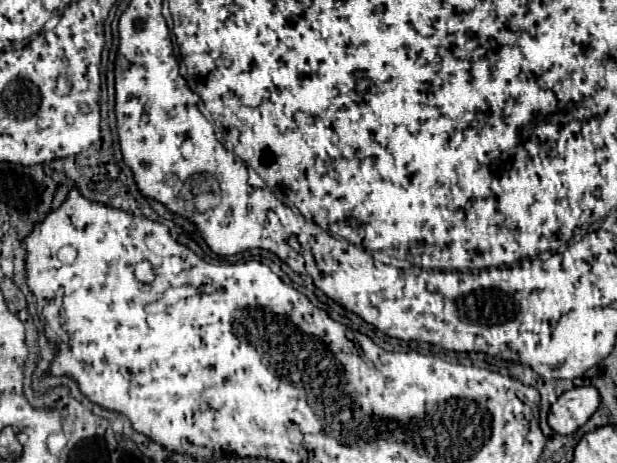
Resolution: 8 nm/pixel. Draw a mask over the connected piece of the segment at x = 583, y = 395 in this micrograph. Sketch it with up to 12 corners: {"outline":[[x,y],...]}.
{"outline":[[595,386],[563,392],[549,426],[573,434],[599,408]]}

